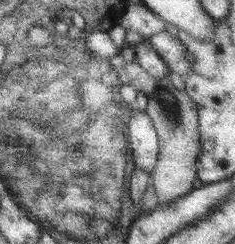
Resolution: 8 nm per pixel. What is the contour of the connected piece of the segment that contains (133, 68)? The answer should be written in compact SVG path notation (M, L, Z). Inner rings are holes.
M115 57L113 63L115 67L119 67L119 70L123 69L127 72L130 84L138 91L143 91L149 99L146 112L155 126L159 142L158 160L151 173L151 180L159 198L158 206L166 206L192 190L193 181L197 178L198 155L202 148L198 128L198 109L185 90L180 91L173 86L168 74L149 75L136 59L123 63L121 57Z

